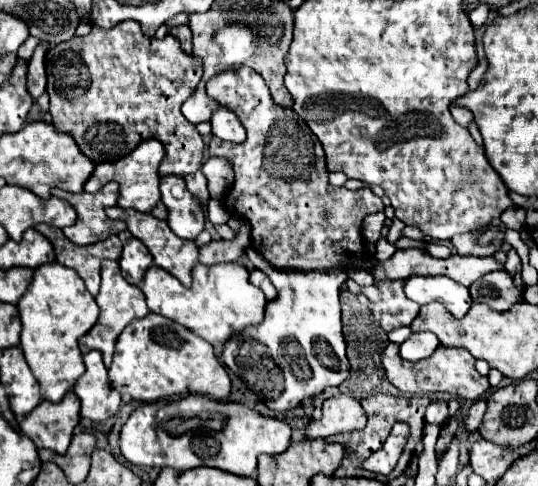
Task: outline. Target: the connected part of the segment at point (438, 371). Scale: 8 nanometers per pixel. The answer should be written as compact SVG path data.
M388 344L388 348L382 352L382 366L386 370L388 380L398 386L402 392L408 394L424 394L424 392L448 392L458 398L466 400L478 400L484 396L484 392L490 388L488 378L478 374L474 368L474 356L470 356L468 350L464 348L446 348L438 346L434 354L426 360L420 362L406 362L398 354L398 344Z

